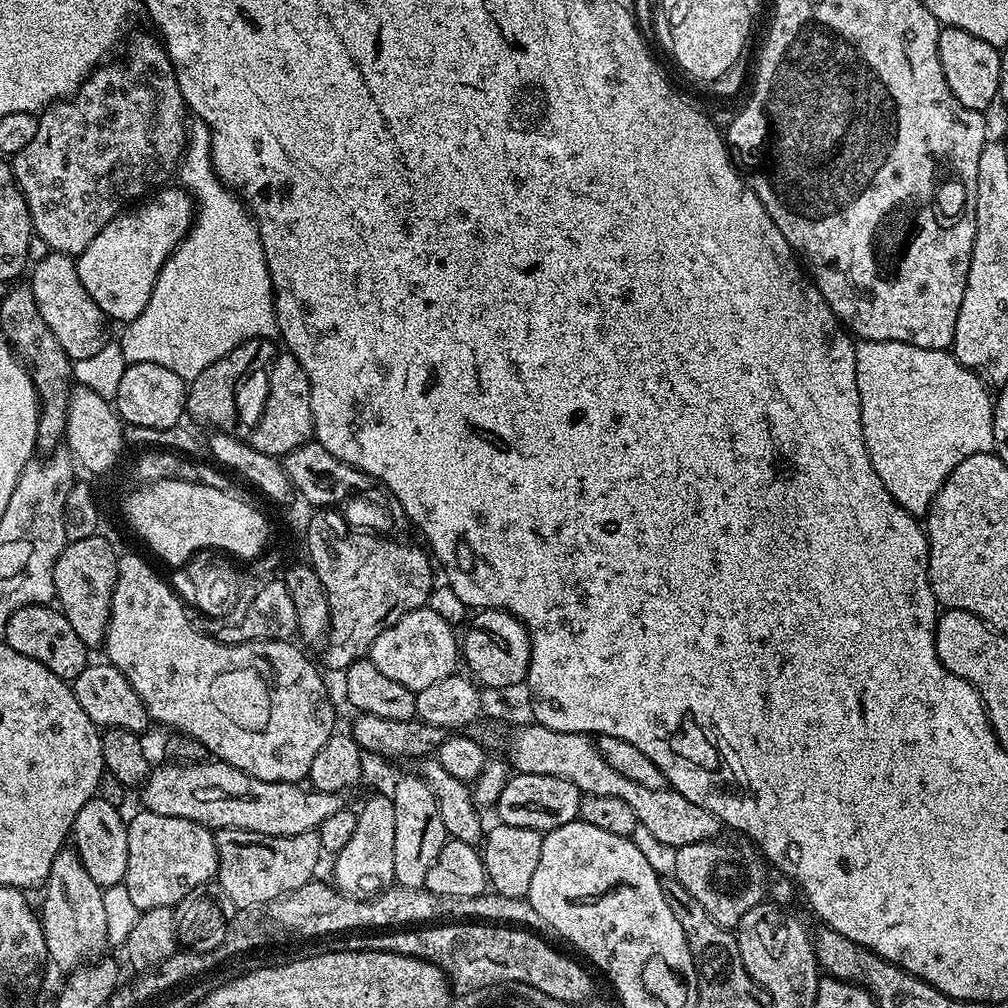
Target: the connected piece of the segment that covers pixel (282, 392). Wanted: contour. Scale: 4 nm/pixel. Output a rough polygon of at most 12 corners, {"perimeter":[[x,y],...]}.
{"perimeter":[[287,350],[268,368],[254,450],[291,457],[313,439],[310,378]]}

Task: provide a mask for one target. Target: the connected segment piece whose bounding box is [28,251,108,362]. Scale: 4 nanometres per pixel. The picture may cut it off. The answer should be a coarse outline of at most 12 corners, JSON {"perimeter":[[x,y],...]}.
{"perimeter":[[53,251],[28,278],[39,314],[75,362],[108,342],[105,314],[73,257]]}

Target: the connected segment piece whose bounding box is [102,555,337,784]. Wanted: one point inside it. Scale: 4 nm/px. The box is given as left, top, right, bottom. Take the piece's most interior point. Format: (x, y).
(260, 706)

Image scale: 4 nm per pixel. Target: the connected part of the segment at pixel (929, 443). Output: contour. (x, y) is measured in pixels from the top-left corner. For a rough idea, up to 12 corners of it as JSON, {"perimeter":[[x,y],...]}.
{"perimeter":[[860,340],[870,462],[924,518],[994,449],[993,397],[951,351]]}

